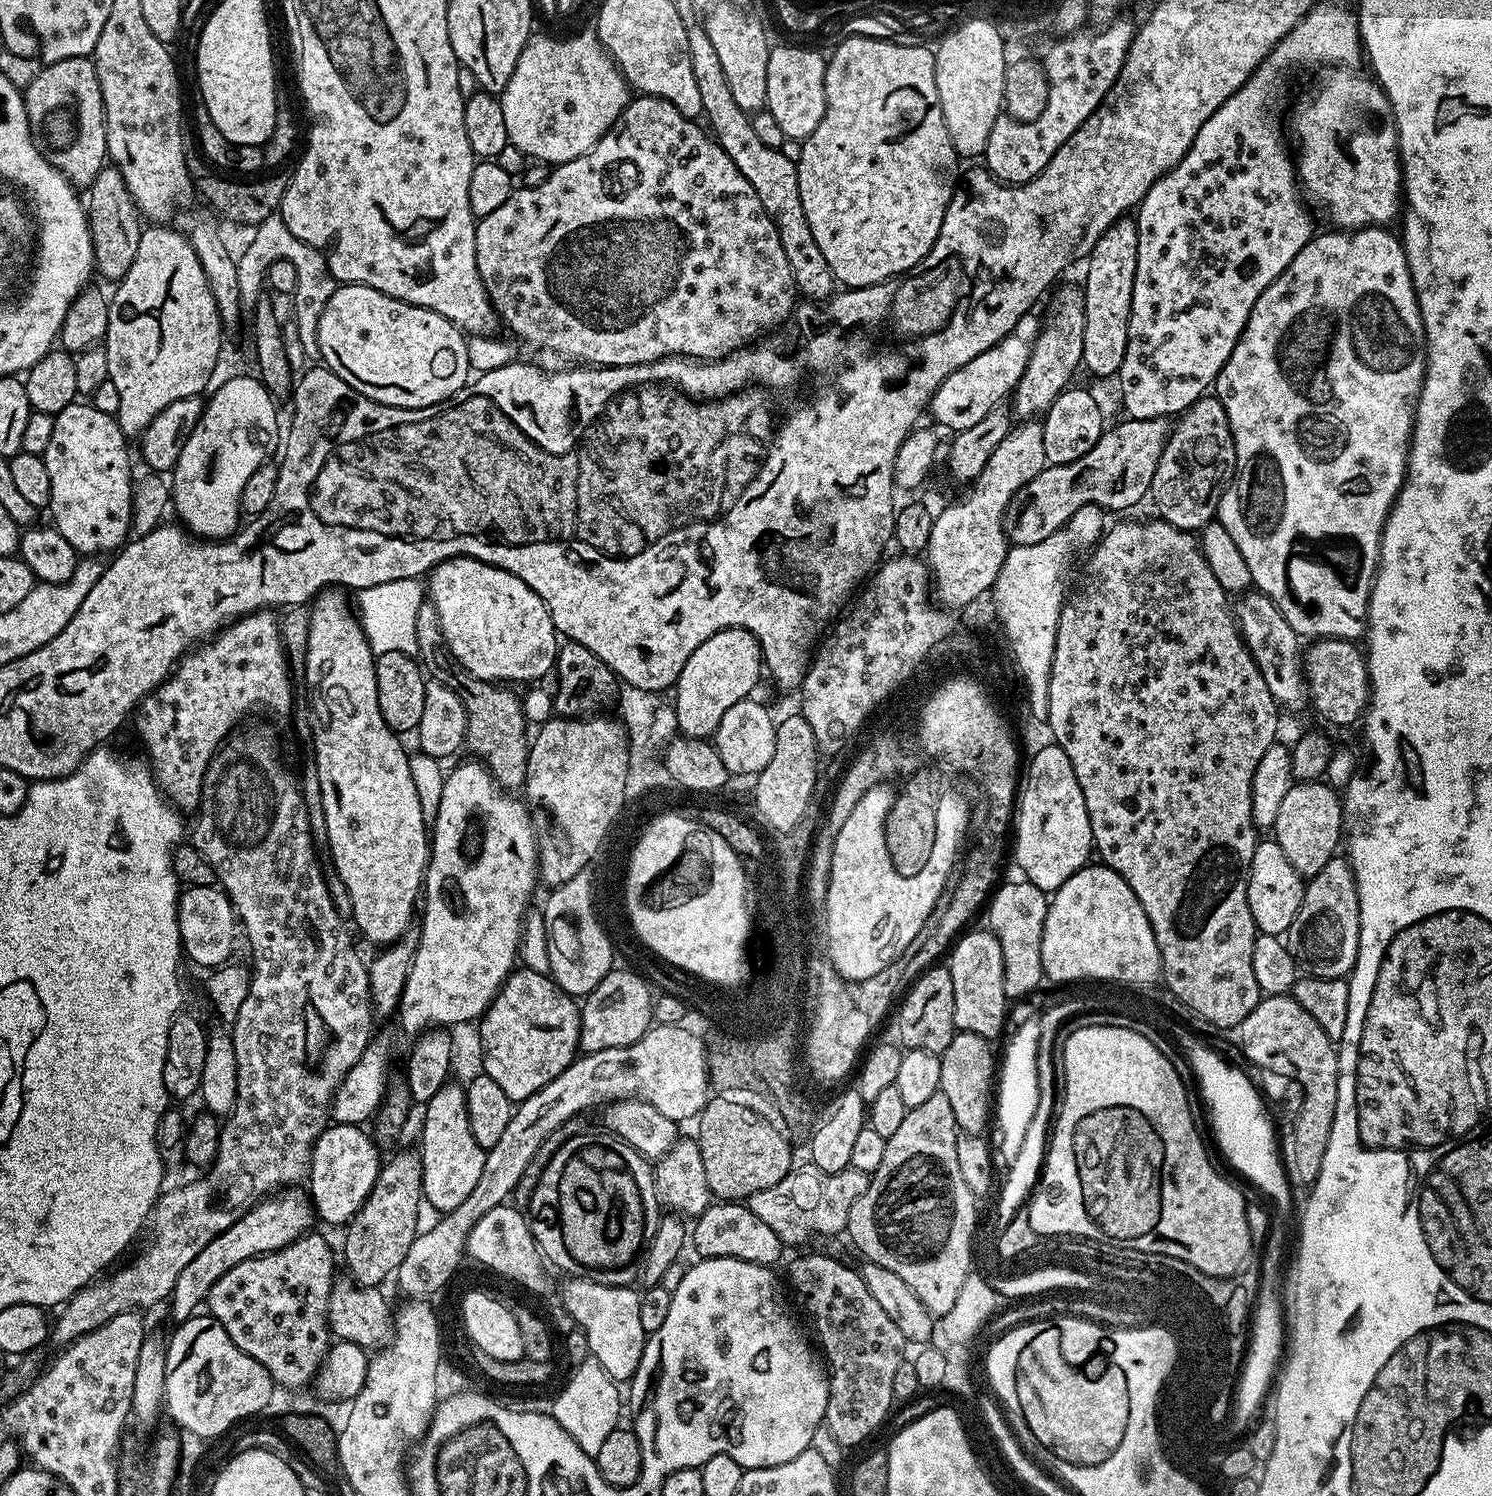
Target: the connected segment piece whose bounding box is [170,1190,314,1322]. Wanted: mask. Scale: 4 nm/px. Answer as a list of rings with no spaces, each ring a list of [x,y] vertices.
[[[284,1190],[279,1194],[273,1194],[260,1203],[254,1205],[249,1212],[234,1226],[227,1228],[225,1232],[219,1232],[188,1265],[183,1268],[182,1274],[178,1274],[178,1282],[174,1282],[174,1290],[170,1297],[172,1304],[172,1316],[176,1322],[189,1320],[197,1315],[196,1308],[205,1303],[218,1278],[226,1274],[238,1262],[246,1262],[251,1256],[265,1256],[268,1252],[277,1252],[279,1248],[285,1248],[290,1242],[305,1235],[313,1227],[314,1208],[309,1197],[300,1193],[300,1190]]]

